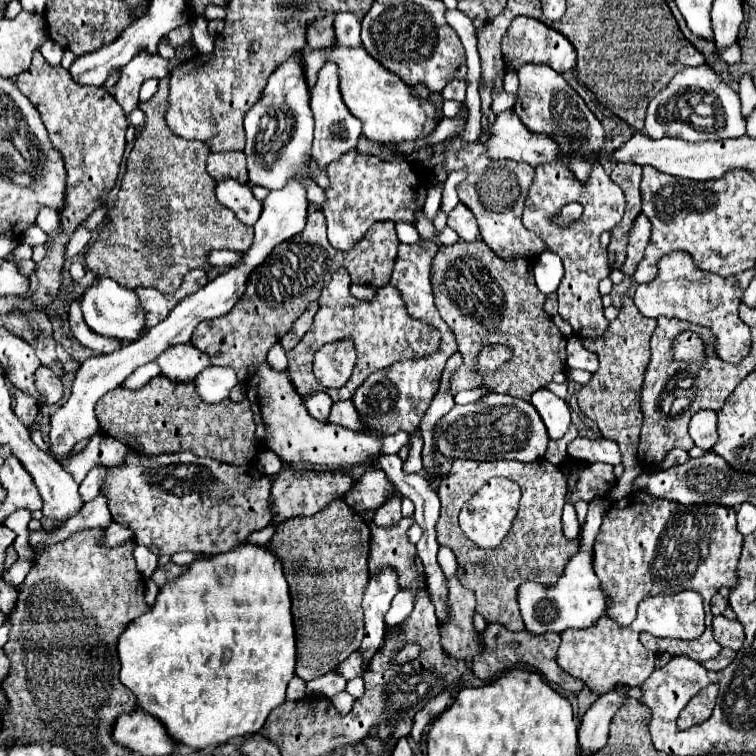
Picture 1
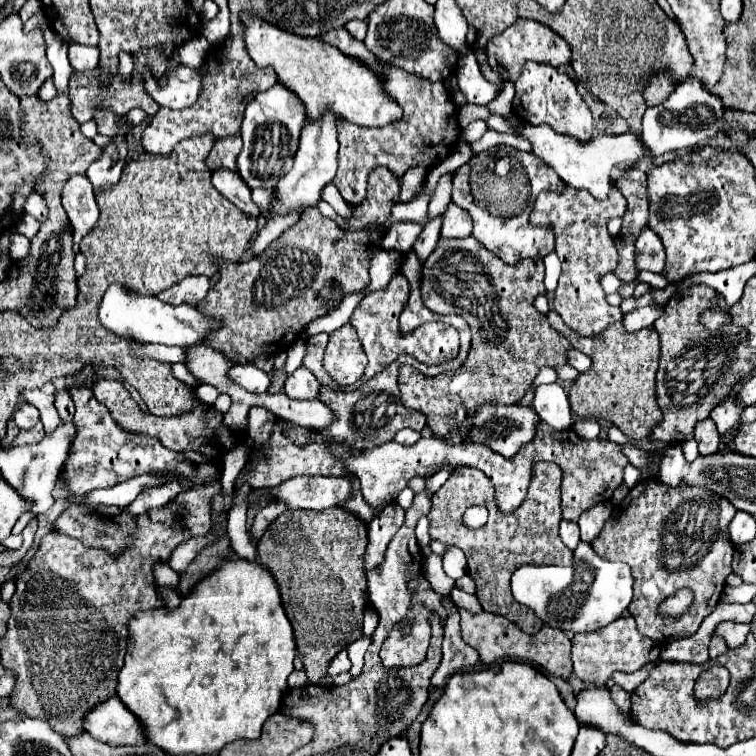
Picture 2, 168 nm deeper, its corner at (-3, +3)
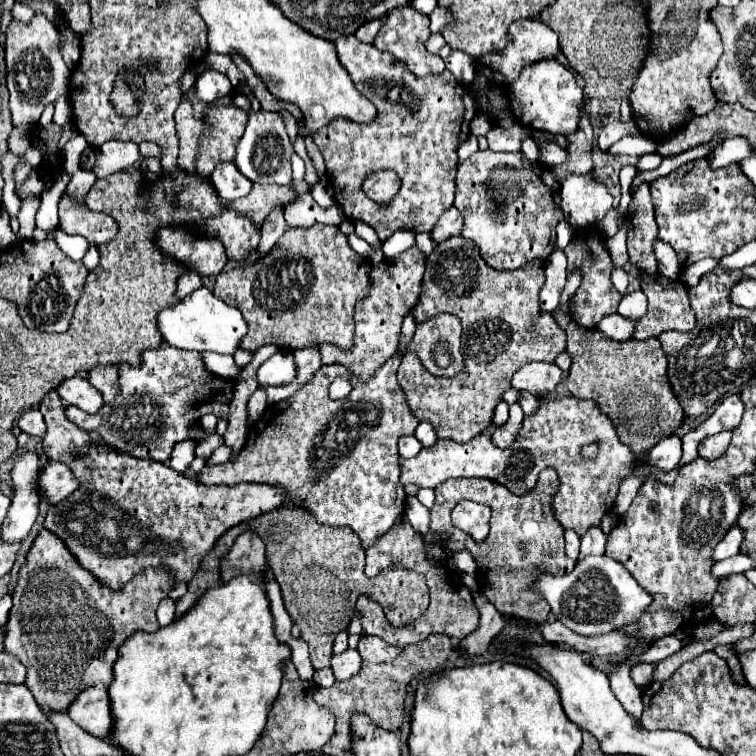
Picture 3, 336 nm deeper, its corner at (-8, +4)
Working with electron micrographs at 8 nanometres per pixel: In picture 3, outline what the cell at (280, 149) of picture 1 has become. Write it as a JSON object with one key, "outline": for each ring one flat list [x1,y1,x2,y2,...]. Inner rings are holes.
{"outline":[[250,110,246,132,236,148,234,164,238,166,238,170,252,182,286,186,292,182,292,166,290,166,292,154,294,154,294,146,288,136,286,122,284,122,282,114,266,112,266,110]]}

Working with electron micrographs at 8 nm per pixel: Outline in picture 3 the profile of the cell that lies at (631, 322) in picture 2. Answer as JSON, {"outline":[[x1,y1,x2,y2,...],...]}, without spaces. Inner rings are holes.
{"outline":[[618,312,606,316,596,328,602,330,608,338,612,340,630,340,634,336,634,330,636,330,636,322,638,320,630,320,630,318,624,318,620,316]]}

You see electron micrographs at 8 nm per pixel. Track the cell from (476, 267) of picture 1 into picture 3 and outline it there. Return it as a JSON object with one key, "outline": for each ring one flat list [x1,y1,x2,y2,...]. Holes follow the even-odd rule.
{"outline":[[452,236,440,244,436,244,434,252,426,258,426,274,422,282,422,294,414,308,416,322,428,320,430,316,450,312,458,316,466,328,466,370,456,378,438,378,432,376,418,360,416,354,406,354,398,368,398,382,406,396,406,402,412,414,418,420,426,420,434,426,438,438,450,438,454,442,468,442,478,434,490,434,494,426,494,408,502,400,502,394,512,386,512,376,518,368,528,362,544,360,554,362,558,354,566,350,566,332,554,320,550,312,542,312,538,304,538,292,544,284,544,268,546,262,532,260,526,262,518,270,496,270,484,262,480,250,474,242]]}

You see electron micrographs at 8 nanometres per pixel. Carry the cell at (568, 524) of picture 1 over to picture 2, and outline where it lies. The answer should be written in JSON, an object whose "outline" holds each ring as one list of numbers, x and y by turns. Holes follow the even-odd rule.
{"outline":[[561,521,559,537,561,537,561,541,563,541,571,551,575,551,577,545,579,545,579,525,577,525,577,523,571,523,571,521]]}

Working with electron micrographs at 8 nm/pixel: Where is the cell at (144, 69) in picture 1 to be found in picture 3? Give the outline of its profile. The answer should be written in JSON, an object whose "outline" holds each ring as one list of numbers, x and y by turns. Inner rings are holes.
{"outline":[[204,70,202,74,198,74,194,84,194,96,200,102,212,102,218,96,226,96,226,92,232,92,228,76,214,70]]}

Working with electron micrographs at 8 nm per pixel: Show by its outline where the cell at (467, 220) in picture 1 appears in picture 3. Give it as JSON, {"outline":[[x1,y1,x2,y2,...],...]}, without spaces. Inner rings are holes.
{"outline":[[452,206,450,210,446,210,446,212,438,218,438,222,436,222,436,226,432,228,430,236,432,236,432,240,438,244,438,242,442,242,442,240,448,240,450,236,458,236,458,234,462,232,462,224,464,224,462,214,458,212,456,206]]}

